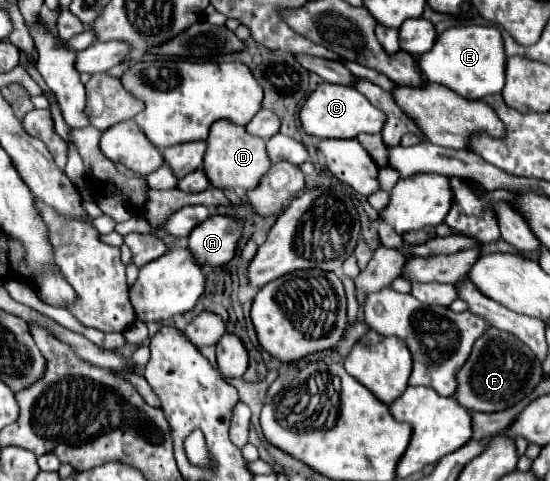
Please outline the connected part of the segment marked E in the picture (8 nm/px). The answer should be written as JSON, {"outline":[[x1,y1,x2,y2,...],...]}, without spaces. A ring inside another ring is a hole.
{"outline":[[486,25,450,27,436,39,434,47,428,53,420,55,418,63,426,81,446,85,448,89,454,89,454,93,470,101,496,95,504,87,504,67,506,67,504,41,496,27]]}

